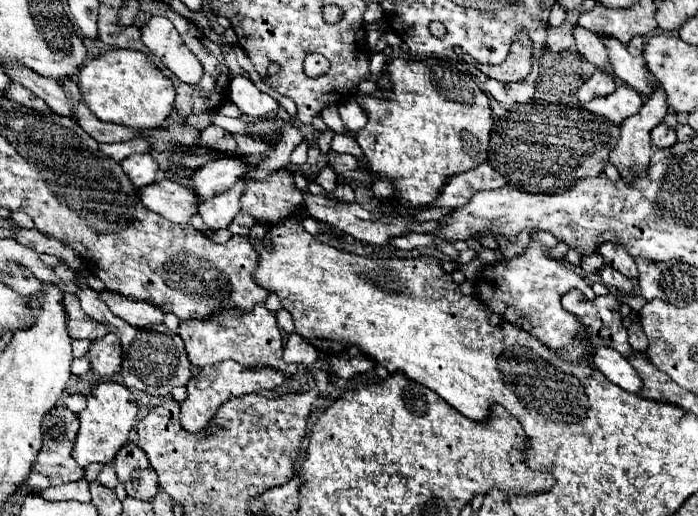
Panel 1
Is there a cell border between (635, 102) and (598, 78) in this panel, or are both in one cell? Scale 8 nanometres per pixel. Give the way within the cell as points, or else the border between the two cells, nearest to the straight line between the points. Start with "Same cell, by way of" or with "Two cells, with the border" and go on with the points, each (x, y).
Two cells, with the border (578, 102), (584, 105), (589, 101), (595, 100), (597, 97), (612, 95), (616, 91), (618, 84)

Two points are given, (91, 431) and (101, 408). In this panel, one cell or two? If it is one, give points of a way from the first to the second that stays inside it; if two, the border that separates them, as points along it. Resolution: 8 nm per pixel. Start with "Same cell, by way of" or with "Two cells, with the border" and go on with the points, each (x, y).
Same cell, by way of (101, 429)

